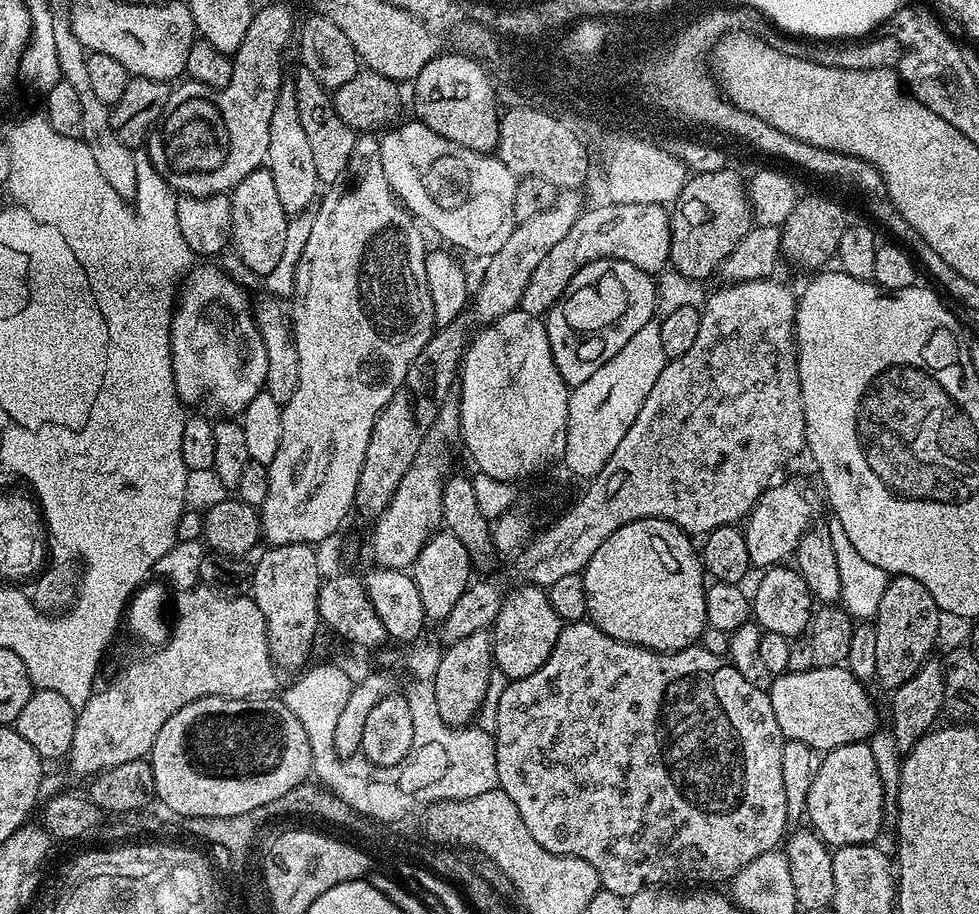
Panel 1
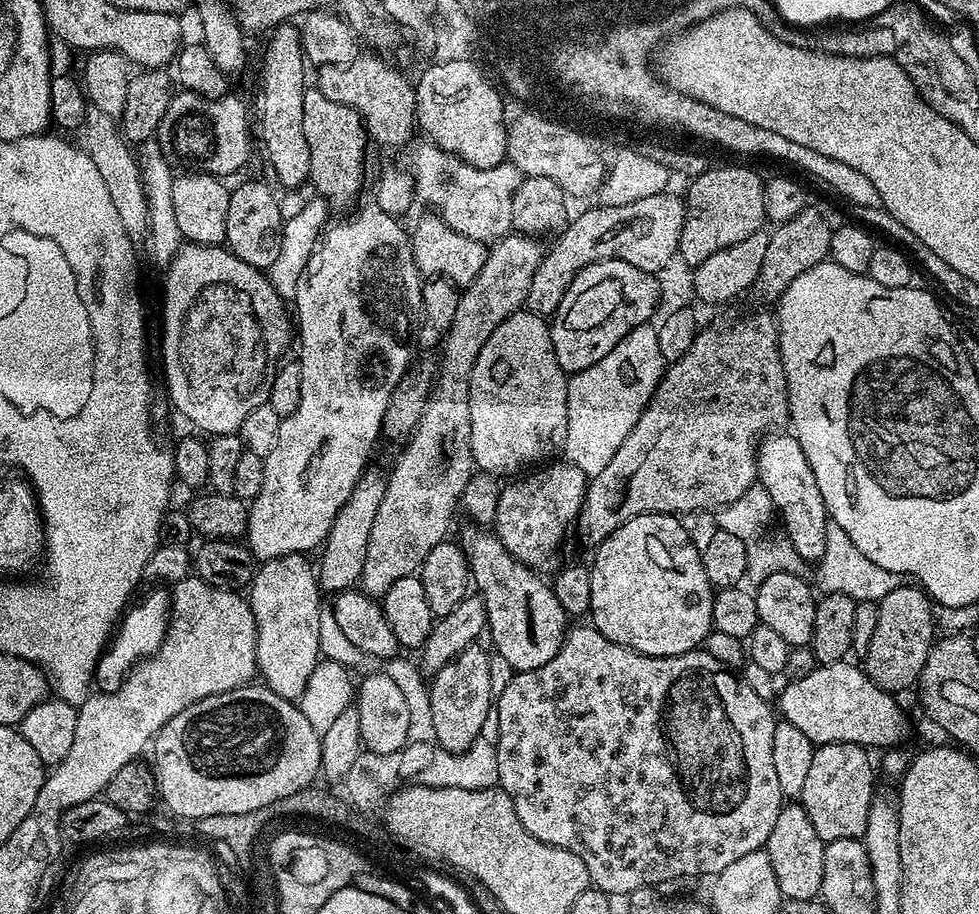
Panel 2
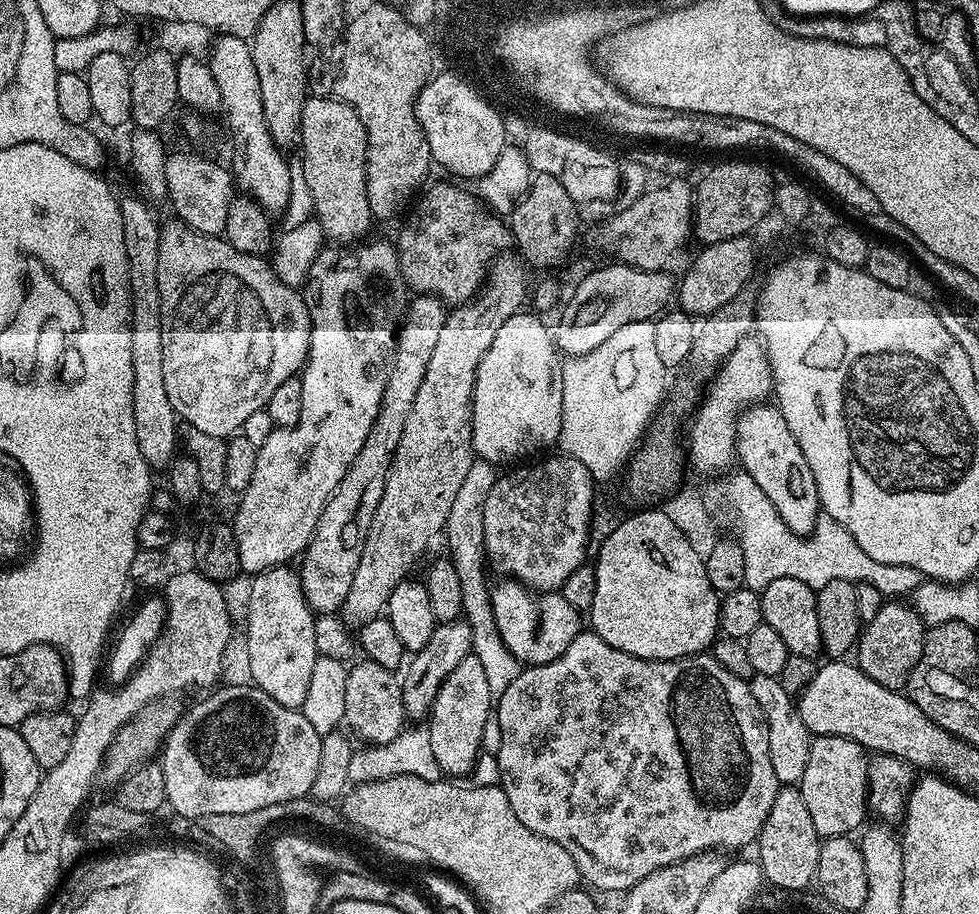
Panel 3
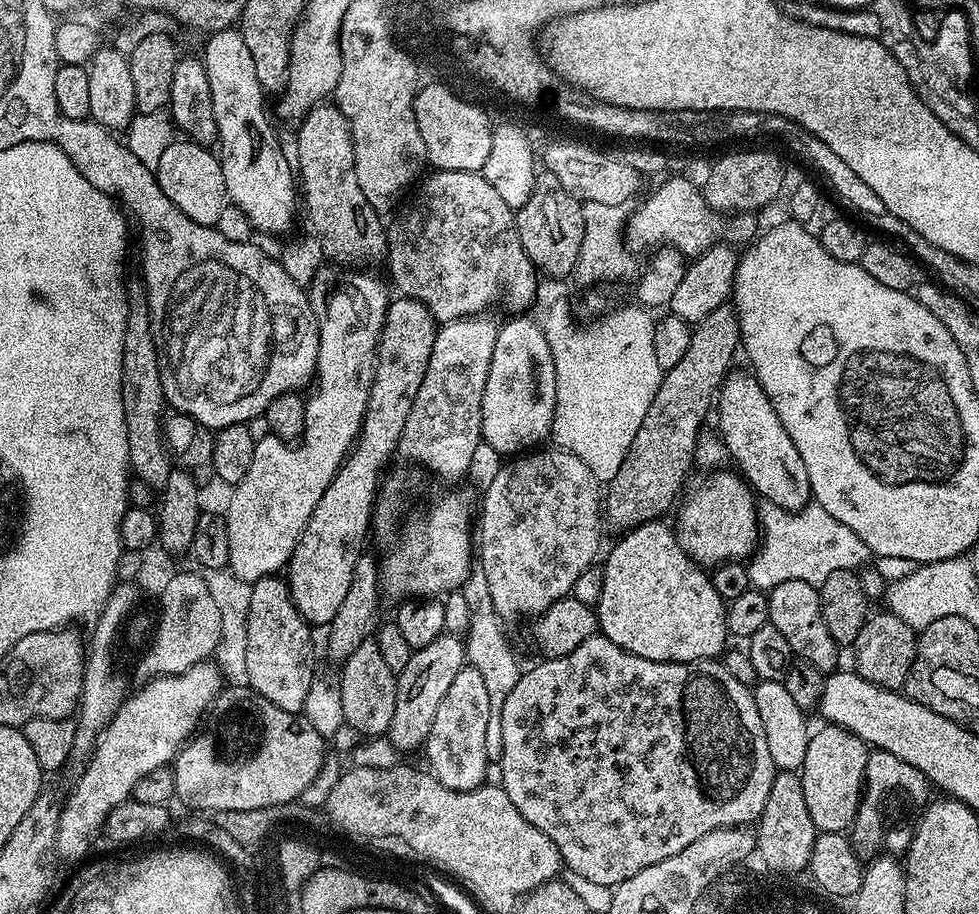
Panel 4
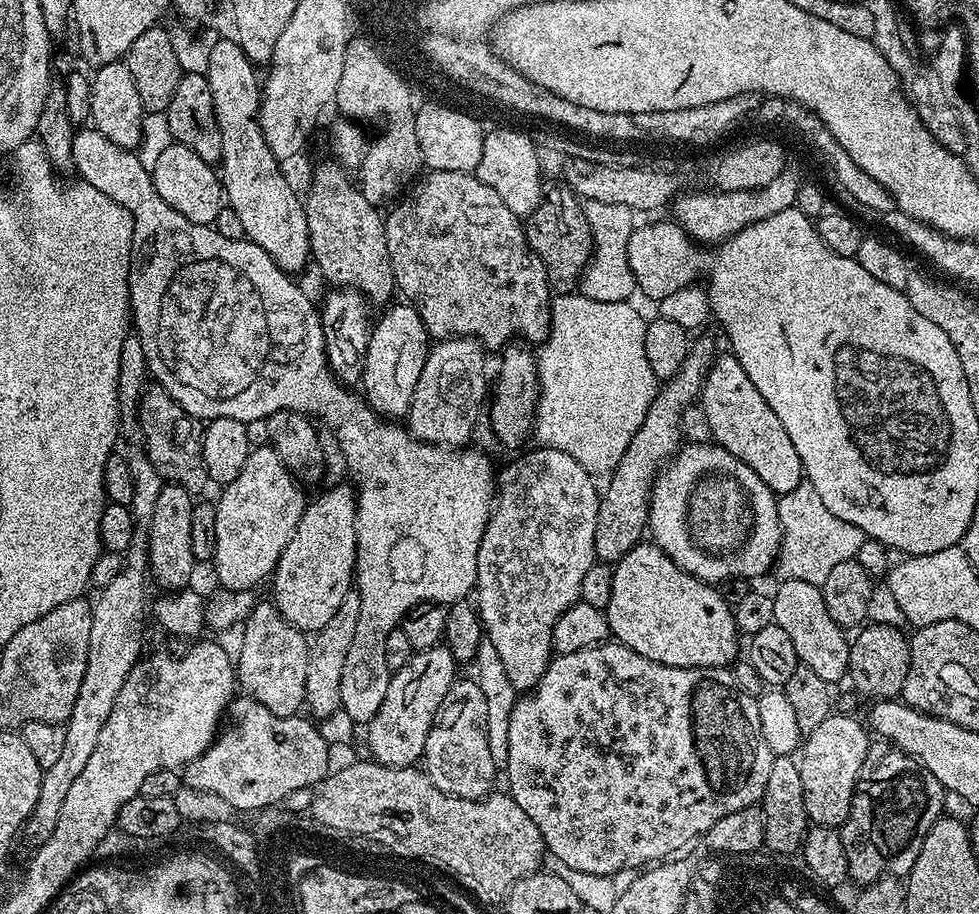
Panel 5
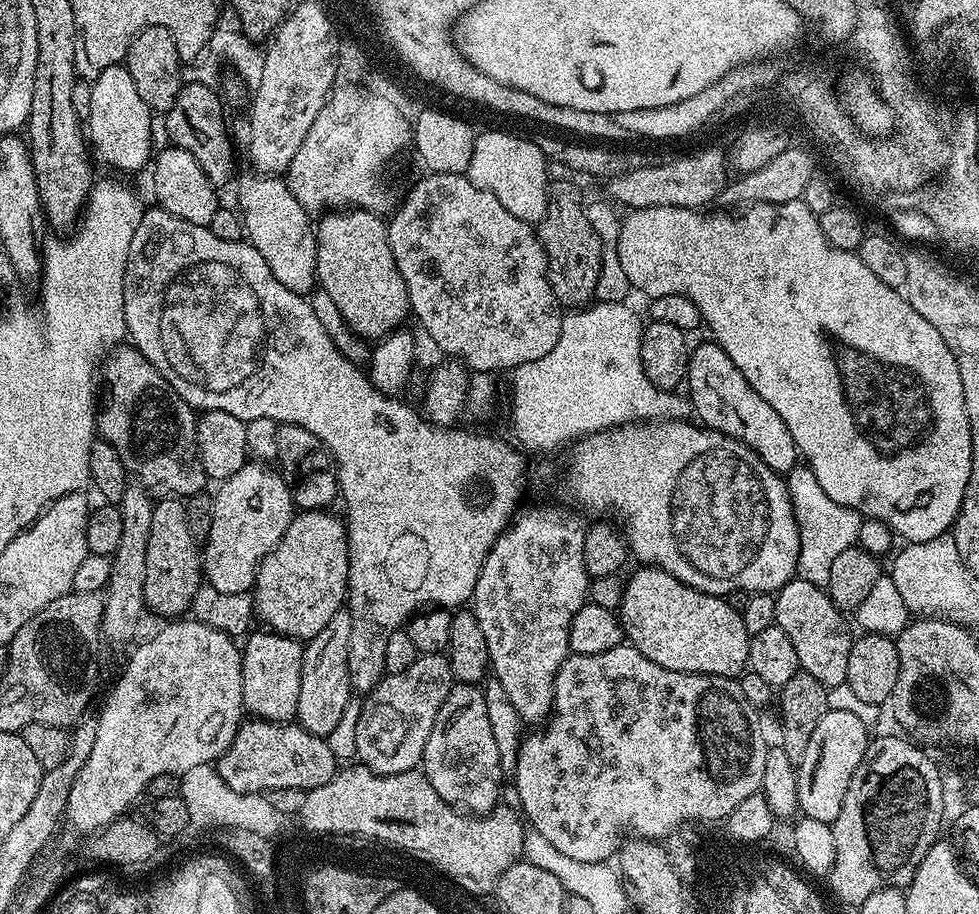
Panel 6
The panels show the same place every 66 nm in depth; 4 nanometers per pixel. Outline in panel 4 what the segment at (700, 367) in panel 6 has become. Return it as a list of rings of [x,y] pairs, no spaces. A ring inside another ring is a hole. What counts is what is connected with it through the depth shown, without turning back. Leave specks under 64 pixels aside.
[[[747,371],[735,372],[725,376],[714,400],[714,412],[720,423],[724,448],[732,455],[739,475],[747,481],[757,497],[769,500],[788,512],[797,512],[809,503],[812,494],[806,462],[802,462],[798,446],[794,446],[790,434],[786,434],[782,418],[778,418],[770,398],[766,398],[755,375]]]

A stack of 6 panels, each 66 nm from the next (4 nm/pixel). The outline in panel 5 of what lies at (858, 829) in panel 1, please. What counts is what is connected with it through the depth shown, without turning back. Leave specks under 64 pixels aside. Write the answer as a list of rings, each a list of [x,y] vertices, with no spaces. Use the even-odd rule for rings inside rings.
[[[829,714],[825,720],[818,722],[808,736],[803,737],[802,747],[798,752],[798,763],[802,774],[802,790],[806,798],[806,814],[813,825],[821,824],[827,828],[839,829],[850,814],[850,802],[858,782],[858,774],[862,770],[862,762],[866,762],[870,732],[852,716],[836,716]]]

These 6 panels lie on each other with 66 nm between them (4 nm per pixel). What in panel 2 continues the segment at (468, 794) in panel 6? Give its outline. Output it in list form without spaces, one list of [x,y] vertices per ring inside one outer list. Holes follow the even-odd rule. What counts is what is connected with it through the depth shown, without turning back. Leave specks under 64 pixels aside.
[[[473,642],[462,654],[458,654],[442,670],[434,673],[430,680],[430,714],[434,722],[434,734],[438,741],[447,752],[464,752],[476,740],[481,739],[481,732],[485,725],[486,714],[494,706],[494,697],[490,688],[491,662],[489,653],[484,653],[480,649],[479,643]]]

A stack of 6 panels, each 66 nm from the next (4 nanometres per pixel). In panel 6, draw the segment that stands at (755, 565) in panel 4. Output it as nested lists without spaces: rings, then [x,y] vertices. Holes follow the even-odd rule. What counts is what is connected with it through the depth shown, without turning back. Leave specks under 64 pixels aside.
[[[797,462],[786,473],[786,483],[792,512],[800,528],[800,561],[796,563],[799,579],[811,584],[827,585],[834,558],[838,558],[842,550],[856,544],[862,517],[854,510],[838,506],[834,498],[827,497],[826,490],[822,490],[818,478],[814,478],[814,470],[807,463]]]

